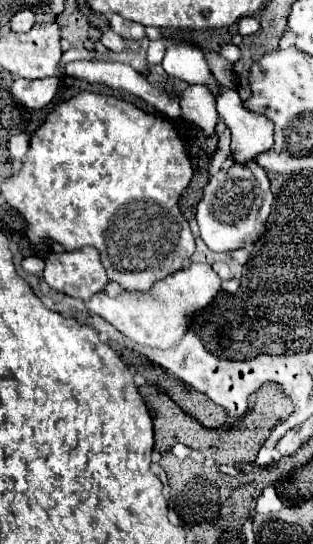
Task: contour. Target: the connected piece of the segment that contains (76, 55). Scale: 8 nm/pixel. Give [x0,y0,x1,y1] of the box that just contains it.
[60,48,96,74]

